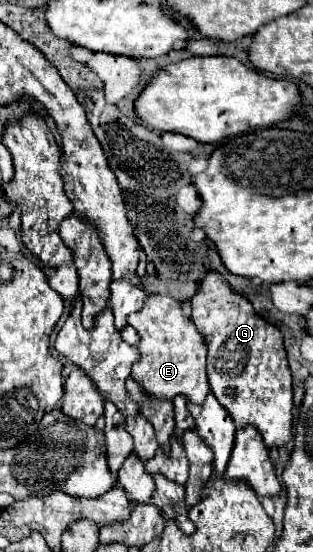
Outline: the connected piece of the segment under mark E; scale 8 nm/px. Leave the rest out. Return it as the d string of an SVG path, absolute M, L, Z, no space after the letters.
M153 294L145 298L143 310L131 314L129 326L133 326L141 338L137 344L141 358L131 374L139 388L149 398L173 400L175 396L185 396L191 404L201 404L209 394L205 372L207 348L203 348L201 334L191 326L191 320L183 316L181 304L171 296Z

